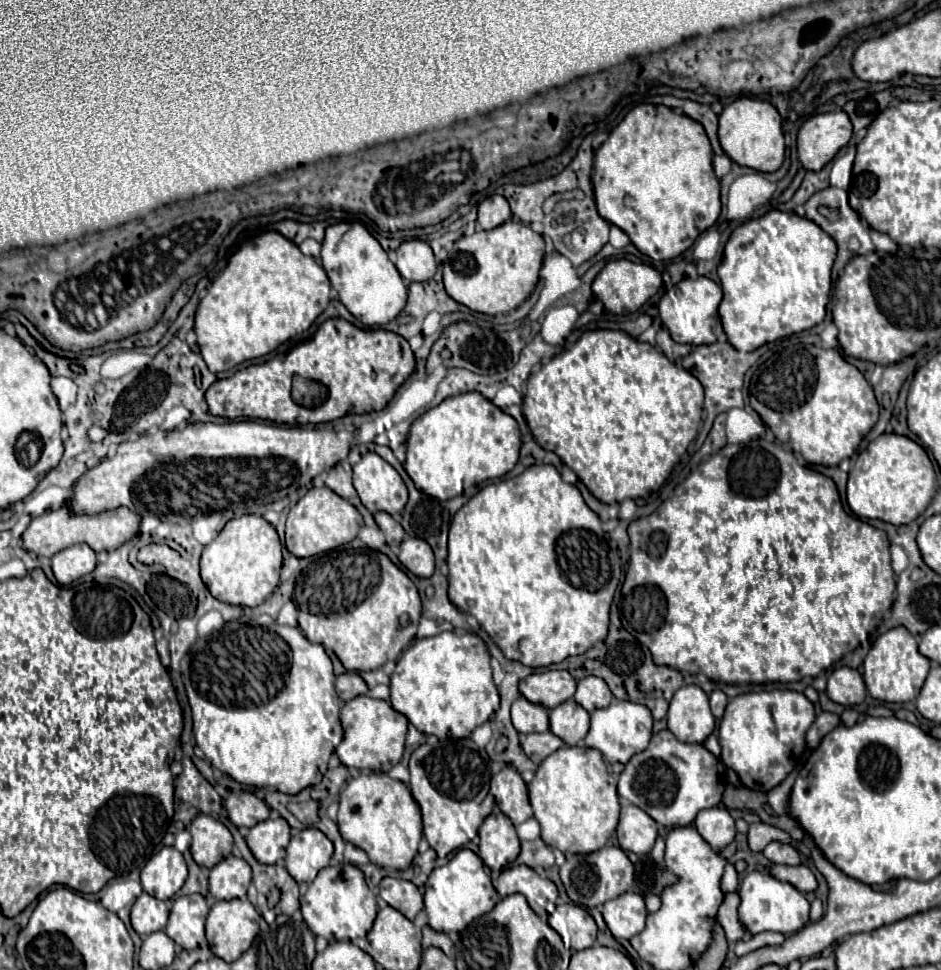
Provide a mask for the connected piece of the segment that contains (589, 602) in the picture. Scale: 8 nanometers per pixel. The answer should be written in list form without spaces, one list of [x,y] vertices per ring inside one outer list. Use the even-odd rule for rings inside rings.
[[[551,464],[529,466],[525,472],[521,472],[515,478],[487,484],[465,506],[461,506],[461,510],[455,514],[451,528],[449,528],[447,566],[449,569],[447,593],[451,602],[457,608],[461,608],[463,612],[477,618],[477,622],[491,636],[491,640],[499,646],[499,650],[505,654],[505,658],[517,660],[531,668],[549,666],[553,662],[563,662],[569,656],[587,652],[595,642],[603,640],[607,634],[607,626],[609,626],[609,606],[613,602],[613,594],[615,594],[615,590],[619,586],[619,578],[621,578],[621,558],[619,558],[617,546],[609,546],[609,534],[603,532],[599,516],[585,504],[579,488],[563,482],[561,474]]]

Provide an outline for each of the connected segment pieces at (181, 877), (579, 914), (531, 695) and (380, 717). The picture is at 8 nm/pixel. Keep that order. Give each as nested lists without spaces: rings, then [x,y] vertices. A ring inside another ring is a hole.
[[[173,846],[161,848],[141,870],[141,884],[147,894],[159,900],[173,898],[187,880],[183,854]]]
[[[574,903],[557,905],[549,915],[548,924],[561,936],[564,946],[572,952],[591,948],[597,938],[593,916]]]
[[[547,670],[541,674],[529,674],[519,682],[521,694],[545,708],[555,708],[575,694],[575,678],[567,670]]]
[[[357,696],[341,708],[341,724],[345,730],[343,742],[337,746],[335,754],[349,768],[373,770],[373,772],[389,772],[403,756],[405,736],[407,736],[407,718],[393,710],[389,702],[377,700],[371,696]]]

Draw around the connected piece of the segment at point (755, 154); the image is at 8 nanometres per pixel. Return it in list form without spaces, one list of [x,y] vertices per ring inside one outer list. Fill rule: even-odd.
[[[739,98],[723,108],[719,116],[719,142],[733,162],[757,172],[775,172],[785,158],[781,116],[769,102],[757,98]]]

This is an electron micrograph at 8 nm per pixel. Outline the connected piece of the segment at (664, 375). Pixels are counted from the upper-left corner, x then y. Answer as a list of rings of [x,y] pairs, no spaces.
[[[587,330],[575,342],[573,348],[553,356],[545,366],[541,366],[537,372],[529,376],[527,390],[523,396],[523,414],[539,446],[555,452],[571,470],[575,470],[575,474],[591,490],[591,494],[605,504],[620,503],[625,498],[643,498],[643,496],[649,496],[649,492],[659,490],[659,486],[667,480],[669,472],[673,470],[673,462],[679,460],[679,456],[687,450],[691,440],[697,436],[701,426],[701,410],[703,410],[701,382],[693,374],[689,374],[689,370],[685,370],[683,366],[677,366],[671,360],[667,360],[667,356],[655,350],[655,346],[651,346],[649,342],[637,342],[633,336],[625,334],[623,330]]]

